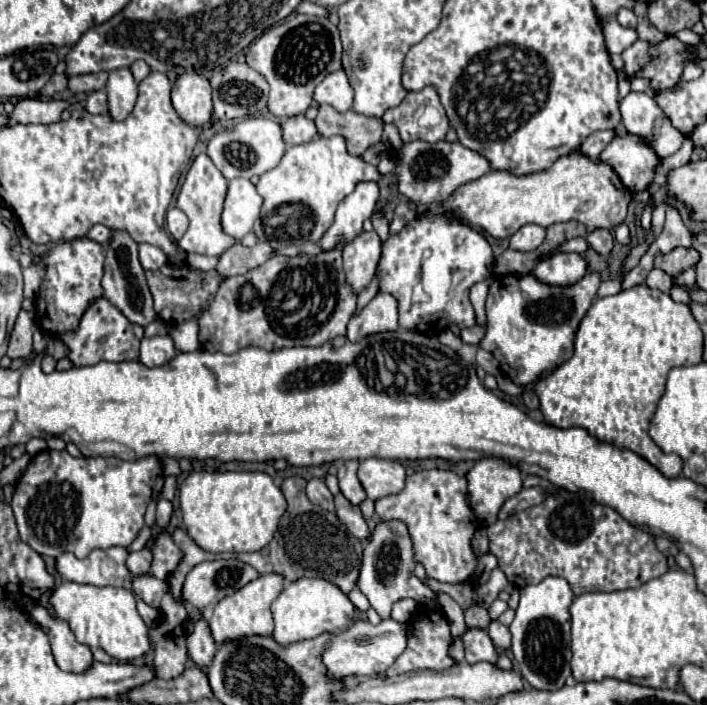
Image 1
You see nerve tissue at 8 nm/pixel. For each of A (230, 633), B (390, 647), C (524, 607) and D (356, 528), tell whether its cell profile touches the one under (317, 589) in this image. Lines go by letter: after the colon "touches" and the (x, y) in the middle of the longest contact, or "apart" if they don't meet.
A: touches (270, 609)
B: touches (345, 628)
C: apart
D: apart

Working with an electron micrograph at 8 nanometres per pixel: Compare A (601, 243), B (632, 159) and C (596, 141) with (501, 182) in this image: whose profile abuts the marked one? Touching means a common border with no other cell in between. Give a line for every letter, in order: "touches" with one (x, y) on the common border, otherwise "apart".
A: touches (600, 227)
B: touches (616, 174)
C: touches (585, 155)

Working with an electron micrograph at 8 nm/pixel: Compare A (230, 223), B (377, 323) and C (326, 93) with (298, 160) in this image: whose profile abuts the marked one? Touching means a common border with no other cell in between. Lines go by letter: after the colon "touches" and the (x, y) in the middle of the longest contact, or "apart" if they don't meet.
A: touches (261, 206)
B: apart
C: apart

